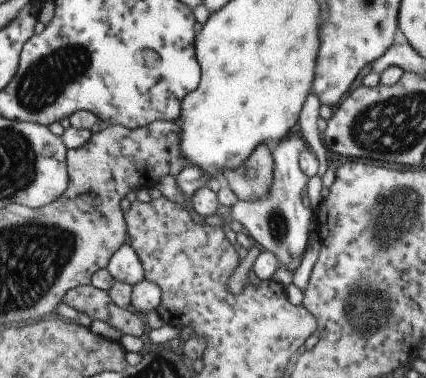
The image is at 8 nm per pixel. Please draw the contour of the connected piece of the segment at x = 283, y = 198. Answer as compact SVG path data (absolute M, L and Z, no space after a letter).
M288 133L283 136L283 139L278 139L270 151L273 165L270 188L267 193L255 201L237 200L229 208L230 212L226 217L217 217L215 214L210 216L194 214L173 176L168 176L168 174L160 176L157 183L152 187L156 188L160 195L166 197L168 201L190 211L189 214L198 221L218 225L221 228L224 221L230 223L232 220L236 220L243 226L244 232L252 242L256 243L261 250L270 251L270 254L274 255L278 265L284 265L290 271L294 271L298 268L301 255L307 246L310 233L308 223L312 216L312 210L300 201L308 177L300 170L299 153L306 148L308 148L307 144L298 133Z

